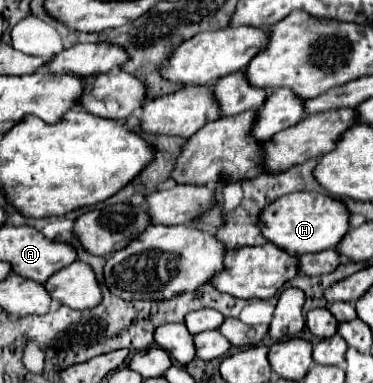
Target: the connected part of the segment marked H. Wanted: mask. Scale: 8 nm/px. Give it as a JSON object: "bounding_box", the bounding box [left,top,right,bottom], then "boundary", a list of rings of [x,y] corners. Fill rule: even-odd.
{"bounding_box":[258,192,348,256],"boundary":[[[296,192],[278,198],[260,212],[258,228],[262,236],[274,246],[282,248],[290,256],[302,256],[308,252],[320,252],[334,248],[348,232],[348,210],[340,200],[334,200],[320,192]]]}

